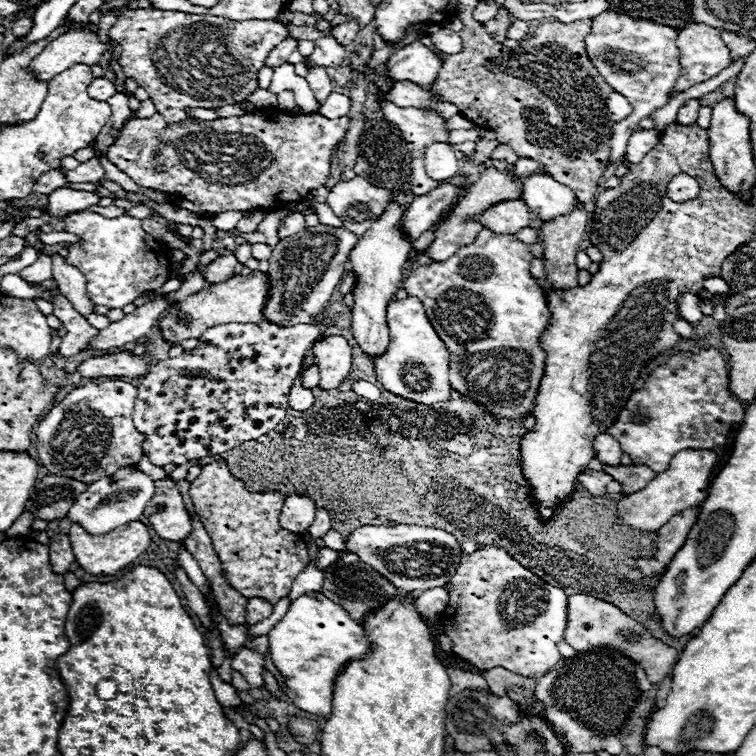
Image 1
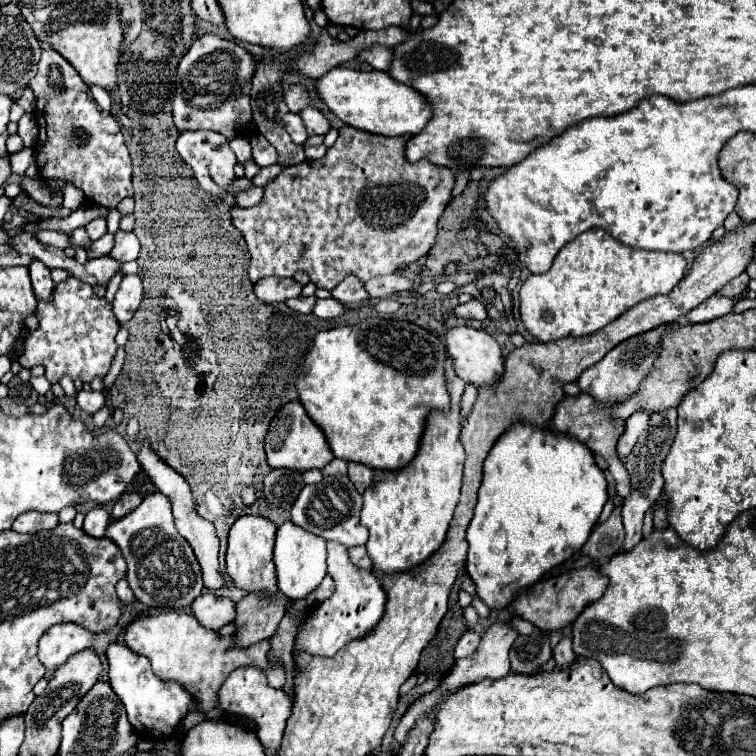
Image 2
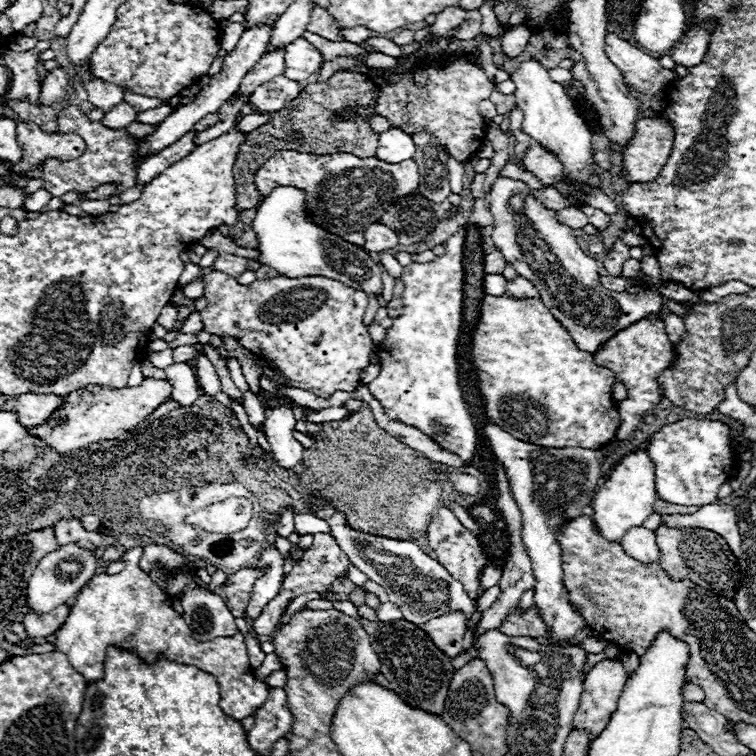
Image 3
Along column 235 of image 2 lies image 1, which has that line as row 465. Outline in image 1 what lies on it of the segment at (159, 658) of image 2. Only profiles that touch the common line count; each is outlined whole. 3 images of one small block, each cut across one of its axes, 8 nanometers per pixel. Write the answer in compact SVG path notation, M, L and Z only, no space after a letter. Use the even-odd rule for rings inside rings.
M708 348L698 352L678 352L670 356L664 366L658 366L646 380L644 388L636 390L632 398L628 398L608 434L620 442L622 450L632 458L634 464L644 464L654 472L664 472L668 470L674 454L680 450L710 450L714 446L724 446L732 426L742 422L742 418L744 408L728 392L726 362L716 348Z

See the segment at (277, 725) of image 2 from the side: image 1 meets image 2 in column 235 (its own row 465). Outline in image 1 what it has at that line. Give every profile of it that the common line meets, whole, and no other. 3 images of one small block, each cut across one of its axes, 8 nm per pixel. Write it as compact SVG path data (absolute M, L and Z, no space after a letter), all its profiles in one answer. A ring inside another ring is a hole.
M682 450L682 452L678 452L672 458L670 468L666 472L658 474L658 478L652 480L644 490L640 490L632 496L624 496L616 504L620 522L624 522L626 526L632 526L634 530L644 530L644 532L660 530L678 512L704 502L714 464L716 464L714 452L706 452L706 450Z

